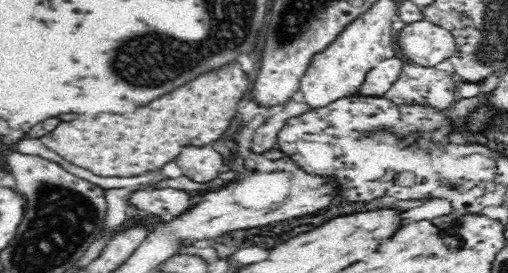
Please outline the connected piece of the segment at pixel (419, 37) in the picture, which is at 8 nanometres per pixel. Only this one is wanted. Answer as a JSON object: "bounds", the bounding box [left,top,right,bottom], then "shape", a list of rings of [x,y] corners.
{"bounds":[397,20,456,67],"shape":[[[426,20],[407,24],[397,37],[405,57],[413,64],[434,67],[455,55],[456,42],[452,34]]]}

